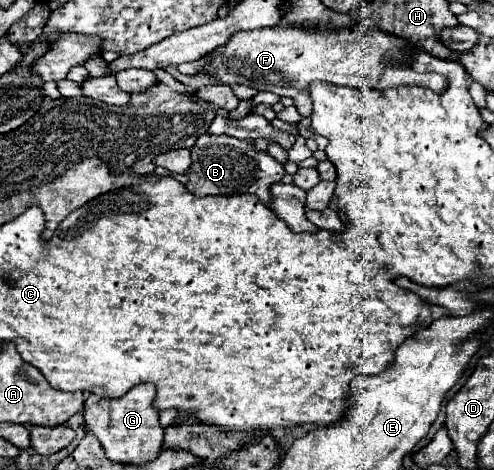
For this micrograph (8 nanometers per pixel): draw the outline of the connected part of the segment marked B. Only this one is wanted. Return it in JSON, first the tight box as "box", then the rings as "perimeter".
{"box":[188,134,284,202],"perimeter":[[[204,134],[196,140],[192,152],[192,166],[188,168],[188,192],[194,196],[210,196],[210,194],[254,194],[260,202],[270,202],[270,186],[280,182],[284,176],[284,166],[278,164],[270,154],[262,154],[254,148],[250,140],[236,140],[232,136],[212,136]]]}

